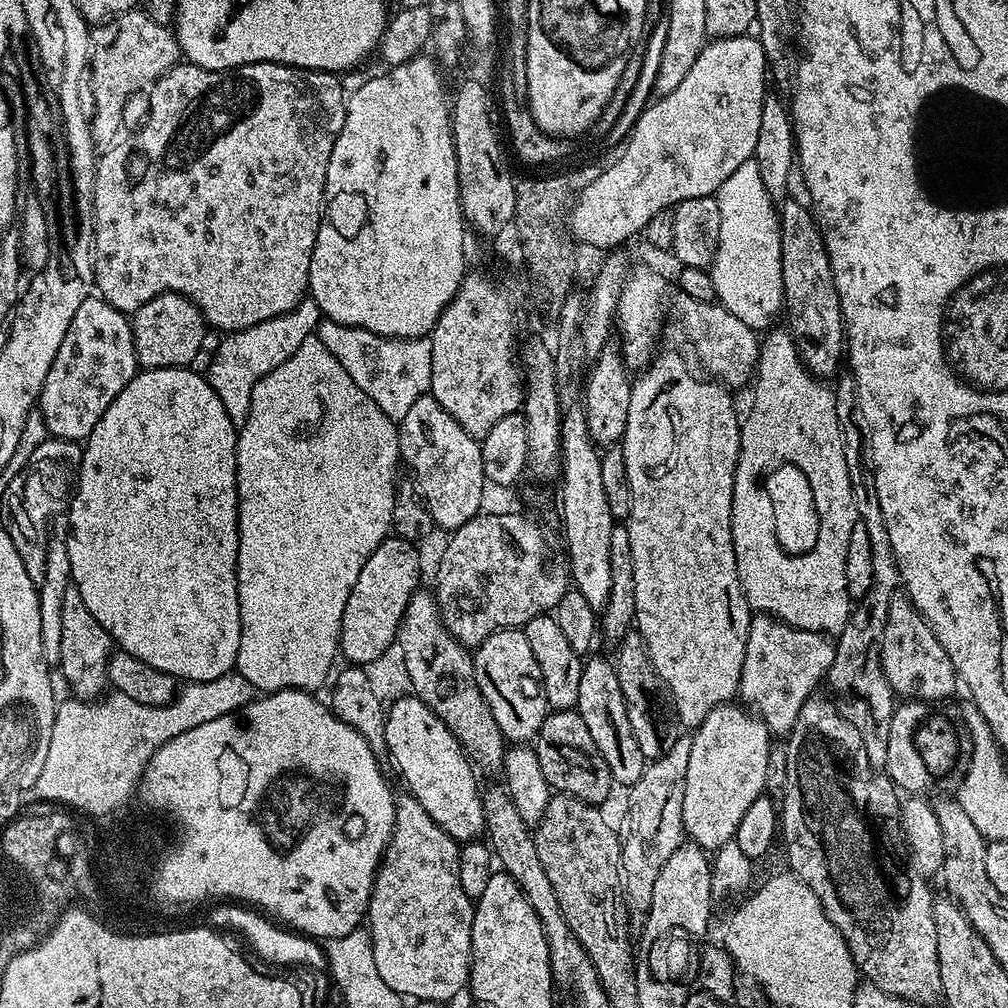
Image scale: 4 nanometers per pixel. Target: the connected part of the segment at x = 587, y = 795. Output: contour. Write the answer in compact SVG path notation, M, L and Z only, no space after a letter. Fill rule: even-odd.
M549 711L548 717L538 730L534 747L538 754L538 766L542 766L542 774L546 774L546 782L557 793L573 796L587 804L603 805L603 800L614 789L614 781L602 754L598 754L598 746L594 746L594 738L590 738L590 730L586 730L586 722L575 712Z

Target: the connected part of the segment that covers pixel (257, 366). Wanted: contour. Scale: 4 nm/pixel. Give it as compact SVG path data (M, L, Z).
M305 298L294 310L286 314L278 314L278 318L270 318L266 322L258 322L258 326L250 326L246 330L227 333L221 339L218 350L210 362L206 373L208 385L222 398L222 406L226 406L226 414L230 414L232 423L239 426L246 422L250 414L250 400L254 394L254 386L270 370L282 366L308 336L319 329L322 313L315 300Z

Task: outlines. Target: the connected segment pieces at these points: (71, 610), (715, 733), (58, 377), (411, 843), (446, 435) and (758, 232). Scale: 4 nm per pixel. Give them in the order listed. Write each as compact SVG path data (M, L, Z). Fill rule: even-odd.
M75 586L66 590L66 598L62 598L62 654L58 671L64 675L68 688L77 700L95 700L105 695L108 683L108 658L114 651L112 637L86 610L86 602L82 602L82 594L78 594Z
M736 702L719 704L691 733L690 762L686 766L686 794L682 798L682 822L687 839L705 850L715 850L723 844L733 843L738 822L742 822L749 806L766 792L764 783L768 780L770 733L759 716L747 707L744 708L739 708Z
M99 295L86 297L70 321L70 330L66 330L66 338L62 338L62 346L58 346L58 354L54 354L50 374L46 374L46 382L40 391L38 411L46 422L49 437L77 442L87 440L94 426L98 426L98 418L106 414L106 406L110 406L110 402L114 402L114 398L122 394L122 390L135 378L137 371L136 351L129 317L100 299Z
M411 794L401 795L396 802L396 821L392 836L384 848L384 857L376 870L376 880L368 899L366 931L372 940L374 966L390 990L399 996L418 1000L452 1000L468 986L472 965L472 923L474 901L462 890L458 882L458 854L460 844L451 840L437 826L434 818L422 810Z
M430 394L418 398L418 402L410 406L406 418L398 421L398 431L400 459L405 465L408 463L409 470L416 475L416 480L420 483L419 495L428 505L433 525L437 529L455 530L475 518L481 511L480 503L484 500L484 488L486 489L482 454L476 439L466 434L466 430L462 430L462 426L458 426L458 422L454 422L454 418L450 418L450 414L446 414L446 410L442 410L442 406L438 406L438 402Z
M754 158L742 162L742 166L738 166L738 170L734 170L734 174L726 178L726 182L722 182L722 186L714 195L718 202L718 218L720 219L716 256L710 265L716 300L757 334L763 333L777 323L776 315L779 317L784 307L779 246L780 220L777 205L772 195L766 190L765 183L762 182L762 173L759 172L758 162Z

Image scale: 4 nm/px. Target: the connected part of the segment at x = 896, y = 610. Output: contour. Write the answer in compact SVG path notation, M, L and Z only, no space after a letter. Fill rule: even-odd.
M898 594L890 602L890 614L886 614L886 634L882 634L880 651L882 670L893 693L908 702L944 702L958 689L958 677L950 654L938 642L934 630L924 616L913 606L907 595Z

